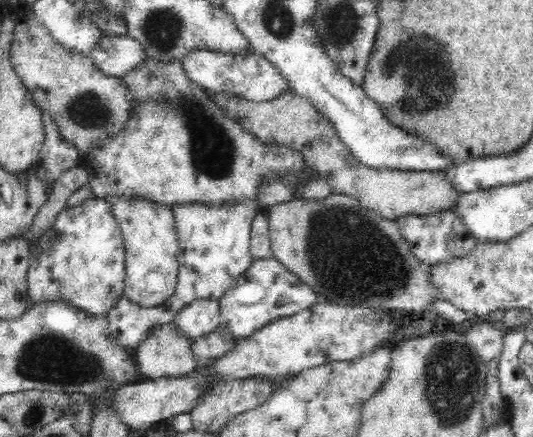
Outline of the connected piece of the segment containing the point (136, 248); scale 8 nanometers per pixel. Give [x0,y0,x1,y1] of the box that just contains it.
[105,194,178,307]

